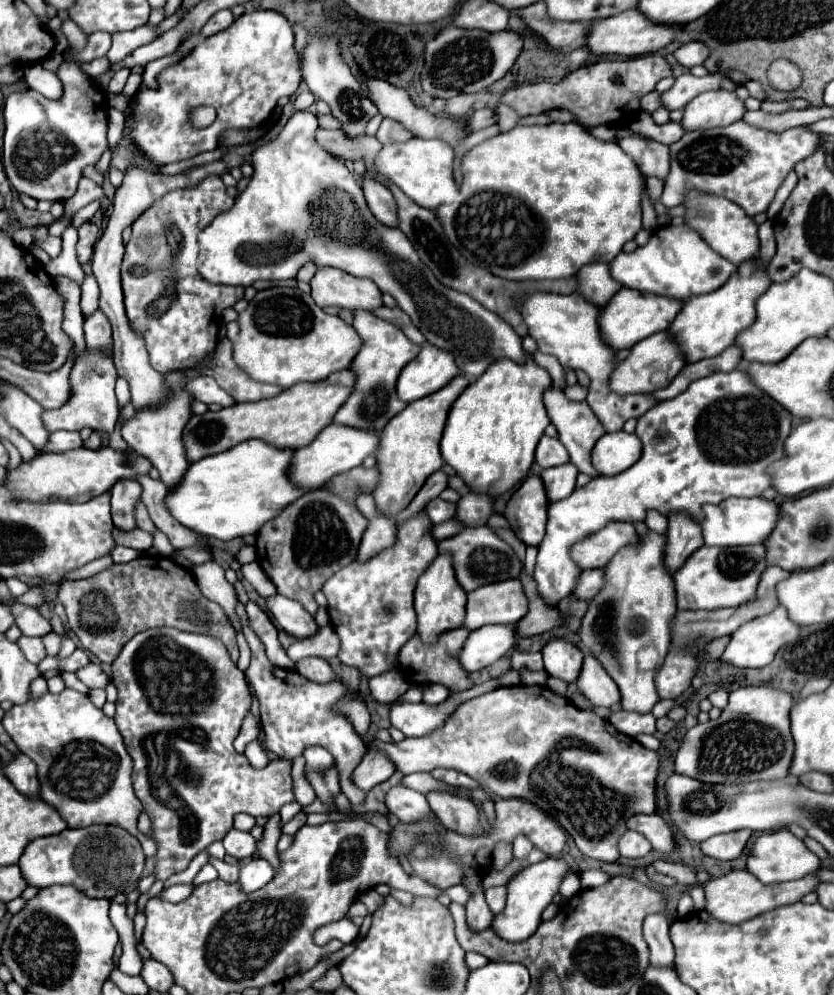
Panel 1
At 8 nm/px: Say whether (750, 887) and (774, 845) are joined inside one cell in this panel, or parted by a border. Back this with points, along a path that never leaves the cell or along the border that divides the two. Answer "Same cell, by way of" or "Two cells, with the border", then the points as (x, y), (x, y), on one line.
Two cells, with the border (744, 870), (749, 872), (750, 876), (757, 877), (765, 885), (796, 881), (815, 873)

